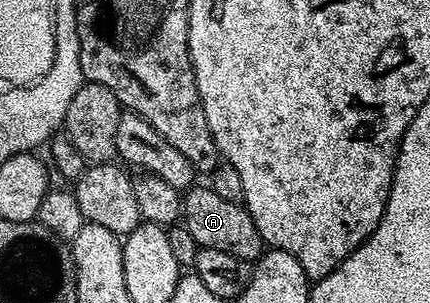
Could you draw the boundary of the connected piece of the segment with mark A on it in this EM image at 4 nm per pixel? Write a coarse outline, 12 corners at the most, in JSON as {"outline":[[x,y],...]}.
{"outline":[[210,185],[183,192],[182,225],[200,248],[259,259],[247,207]]}

